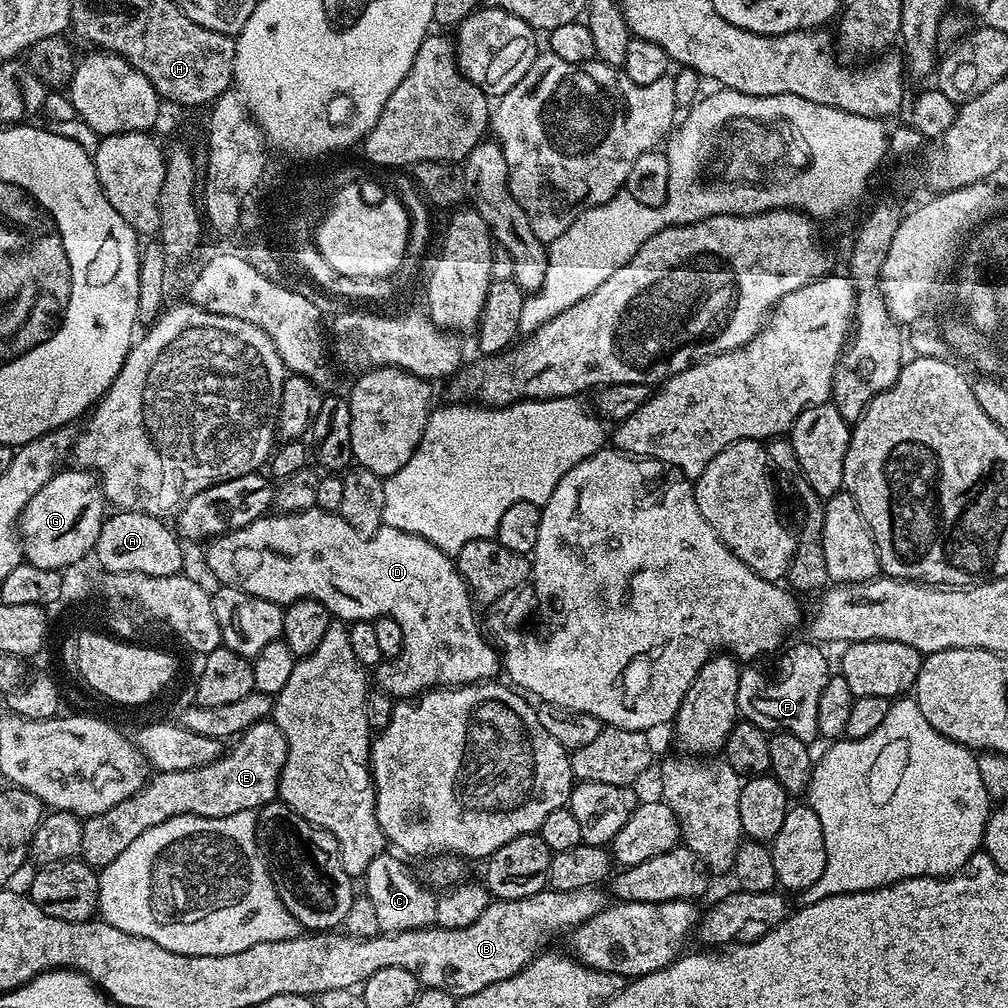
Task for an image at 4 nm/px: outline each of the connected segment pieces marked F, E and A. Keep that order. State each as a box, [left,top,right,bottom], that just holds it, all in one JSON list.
[[738,643,830,742],[80,718,286,870],[94,510,185,576]]

